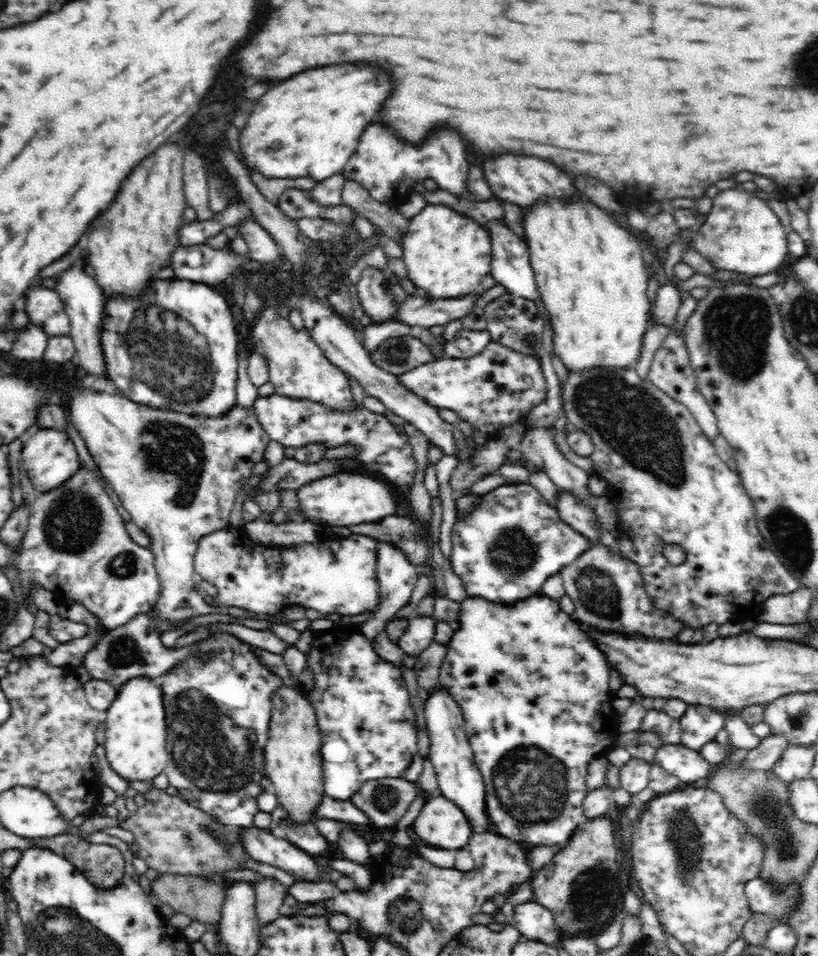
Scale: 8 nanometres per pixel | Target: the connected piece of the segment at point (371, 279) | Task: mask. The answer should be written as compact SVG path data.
M366 268L356 282L358 301L364 315L374 322L386 322L396 315L398 306L410 297L398 282L397 276L378 268Z

